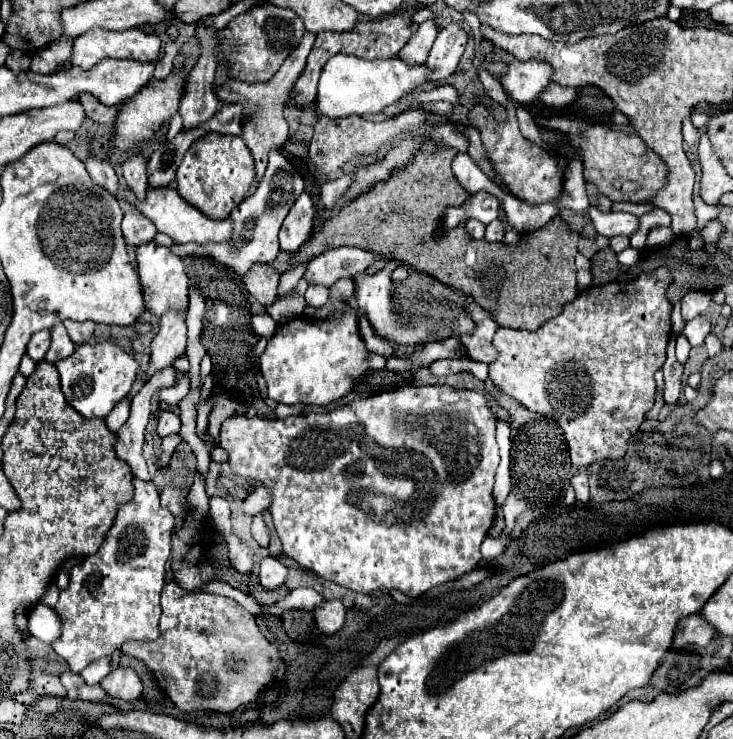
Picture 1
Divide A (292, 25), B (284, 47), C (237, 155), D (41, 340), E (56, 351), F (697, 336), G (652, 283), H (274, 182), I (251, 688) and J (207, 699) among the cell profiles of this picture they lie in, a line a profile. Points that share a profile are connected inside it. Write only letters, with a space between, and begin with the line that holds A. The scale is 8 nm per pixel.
A B
C
D
E
F
G
H
I J

